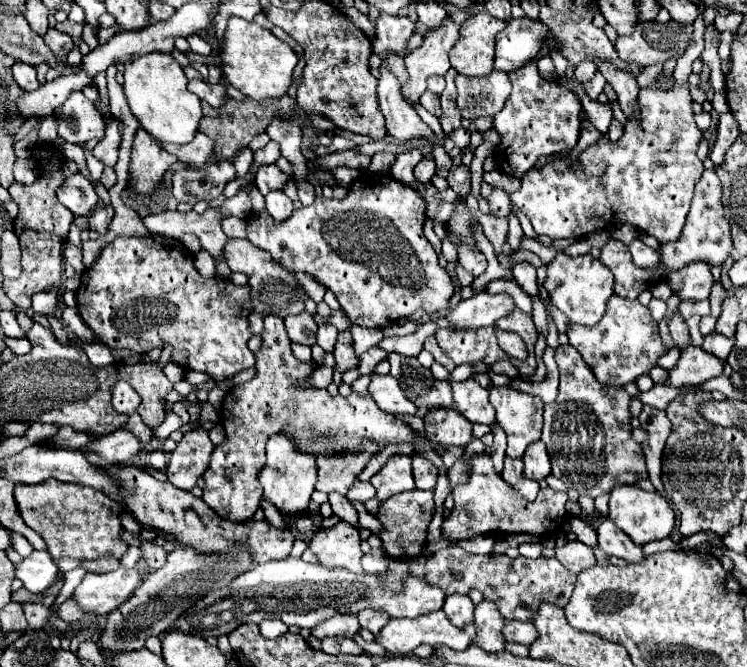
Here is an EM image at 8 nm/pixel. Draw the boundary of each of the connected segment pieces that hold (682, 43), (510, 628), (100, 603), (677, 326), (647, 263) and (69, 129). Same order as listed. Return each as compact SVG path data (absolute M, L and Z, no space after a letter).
M670 20L666 24L646 22L644 28L636 28L632 36L618 36L614 48L618 56L636 66L664 64L670 58L678 58L692 44L692 24L680 26L680 22Z
M506 622L502 634L508 642L518 642L524 646L530 646L538 636L532 622Z
M120 566L108 574L86 574L74 592L74 600L84 612L104 616L124 604L140 584L142 572L138 568Z
M680 312L672 314L672 318L668 320L668 328L670 328L670 334L674 338L674 344L684 350L690 342L690 336L688 336L688 326L686 326L686 320L680 316Z
M632 240L632 244L628 246L628 250L630 250L630 254L632 254L632 260L634 260L634 264L636 266L640 266L640 268L656 268L658 266L658 250L652 250L652 248L648 248L642 240Z
M72 92L68 100L54 110L54 118L56 118L56 112L62 112L62 116L58 118L58 136L64 138L66 142L86 142L92 138L104 138L104 128L106 128L104 120L96 110L96 106L90 100L86 100L82 92Z

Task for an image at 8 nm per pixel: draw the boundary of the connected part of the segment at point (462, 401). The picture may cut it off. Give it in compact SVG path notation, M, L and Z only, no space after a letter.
M474 378L462 380L462 382L450 382L454 402L458 406L458 412L474 422L474 424L494 424L494 408L488 402L488 390L482 388Z

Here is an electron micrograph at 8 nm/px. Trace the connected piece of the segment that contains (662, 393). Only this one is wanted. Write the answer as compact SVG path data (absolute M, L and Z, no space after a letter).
M654 384L652 390L648 392L640 392L636 394L636 398L642 402L642 404L650 404L650 406L656 406L656 408L666 408L668 402L672 402L678 394L684 394L684 392L692 392L696 388L670 388L670 386L662 386L662 384Z

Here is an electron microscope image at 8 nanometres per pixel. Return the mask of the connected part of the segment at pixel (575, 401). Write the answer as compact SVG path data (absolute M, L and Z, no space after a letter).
M570 344L558 346L556 362L560 370L560 390L558 390L558 398L544 408L544 430L542 430L542 440L552 460L552 474L564 480L570 488L578 490L580 494L588 494L590 498L608 494L612 492L614 486L636 484L638 480L648 478L642 448L630 436L630 430L632 430L630 412L628 412L630 400L632 400L630 394L618 386L608 386L598 382L592 368L582 360L580 352L572 348Z

